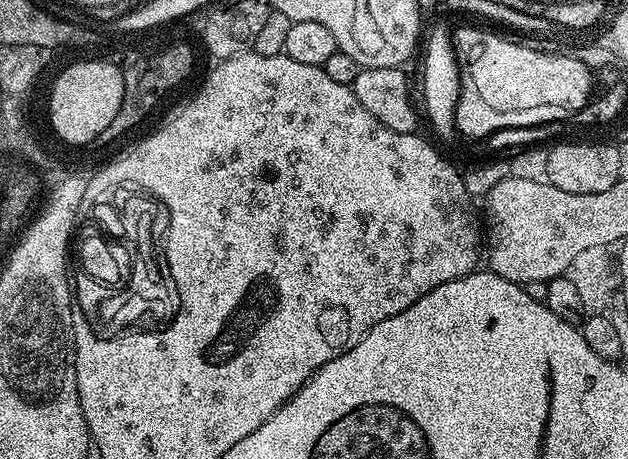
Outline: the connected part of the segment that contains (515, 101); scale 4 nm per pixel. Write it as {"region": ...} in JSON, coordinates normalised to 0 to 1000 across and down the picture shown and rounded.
{"region":[[[726,63],[723,72],[726,122],[737,137],[750,137],[752,168],[758,168],[758,185],[764,185],[764,203],[783,220],[790,237],[834,237],[834,229],[860,229],[873,220],[887,220],[890,229],[904,229],[912,242],[927,235],[944,209],[944,153],[914,124],[860,124],[861,115],[849,109],[846,96],[823,94],[820,87],[782,81],[764,63]]]}

